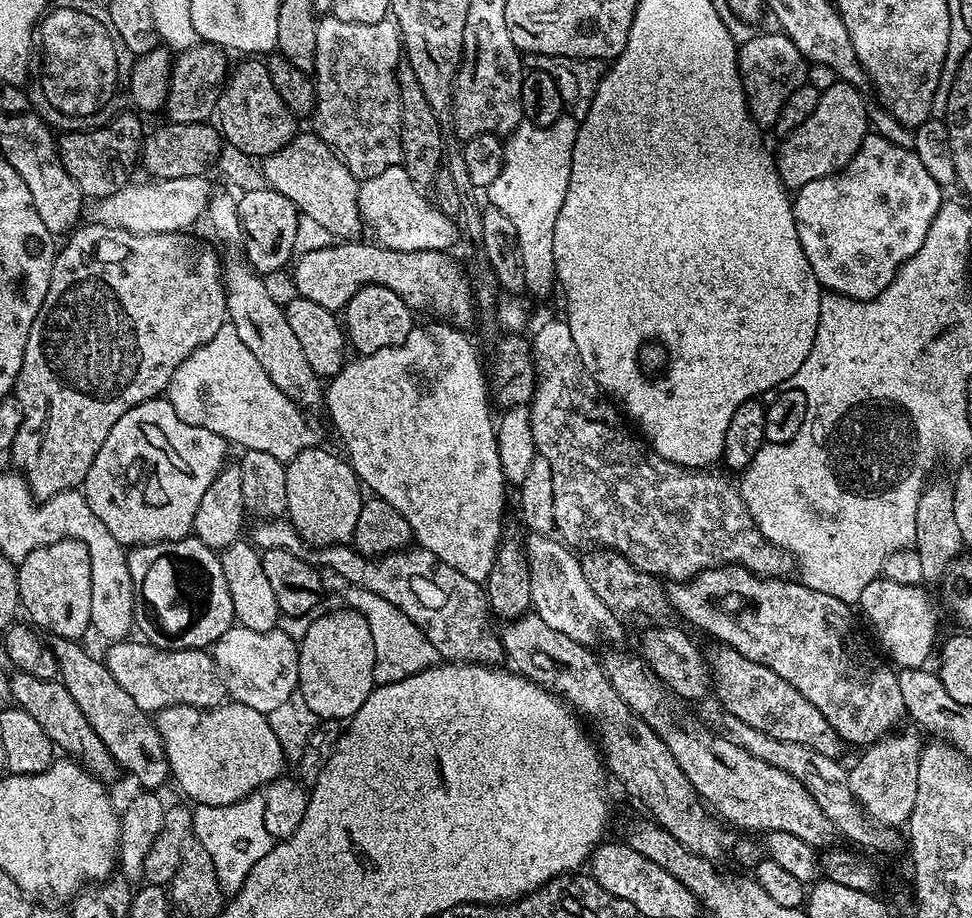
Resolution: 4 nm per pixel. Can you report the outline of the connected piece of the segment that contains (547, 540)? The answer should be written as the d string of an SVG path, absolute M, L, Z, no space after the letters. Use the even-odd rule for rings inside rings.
M532 534L526 540L532 608L535 615L540 616L546 626L566 634L566 638L574 638L574 642L579 644L595 645L599 632L608 640L618 639L621 621L612 616L610 610L595 596L583 574L581 557L575 556L572 553L575 551L569 545L559 539L552 539L551 535Z

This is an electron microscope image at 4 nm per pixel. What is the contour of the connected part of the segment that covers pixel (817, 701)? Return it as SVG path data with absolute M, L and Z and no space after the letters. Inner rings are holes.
M725 564L722 568L711 568L705 572L700 572L692 580L669 583L666 593L673 613L676 611L682 619L689 620L694 627L701 628L708 636L713 636L713 641L727 644L729 648L738 650L738 654L742 654L746 658L750 658L754 662L758 662L762 666L774 670L774 674L778 674L778 678L786 678L786 682L790 682L790 686L794 686L794 690L798 690L798 694L802 694L802 698L806 698L806 702L810 702L813 706L818 706L818 710L822 713L822 718L826 718L826 722L830 722L830 726L834 726L834 730L839 734L841 741L845 745L873 745L876 741L888 736L897 727L895 724L900 719L905 719L906 713L904 711L901 691L898 686L897 673L887 659L881 658L879 660L876 657L877 649L875 647L872 649L864 641L863 634L856 629L856 620L852 617L851 610L848 609L851 608L849 601L834 598L834 594L822 594L822 590L810 590L805 584L799 583L792 578L765 578L757 576L751 569L742 568L739 564Z

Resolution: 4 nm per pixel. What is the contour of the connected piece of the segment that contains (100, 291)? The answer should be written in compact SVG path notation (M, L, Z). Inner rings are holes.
M89 222L85 228L77 227L75 231L67 237L69 239L62 244L57 251L56 261L50 274L50 290L46 290L46 302L42 304L42 310L38 318L34 318L34 326L30 326L30 334L26 342L26 354L22 358L22 370L16 379L14 389L14 400L18 405L21 414L21 424L16 426L16 436L10 449L12 460L22 473L29 492L37 501L49 500L52 496L57 496L63 492L70 492L79 489L84 483L86 474L98 454L102 450L102 442L106 442L106 434L114 430L114 422L126 414L134 406L138 406L147 400L157 399L167 389L170 378L178 366L198 346L210 342L218 330L226 323L226 313L228 304L226 301L226 289L222 279L222 263L212 252L200 252L196 256L196 261L191 264L184 255L188 252L188 244L175 232L150 233L140 235L138 233L124 232L120 228L107 228L97 222Z

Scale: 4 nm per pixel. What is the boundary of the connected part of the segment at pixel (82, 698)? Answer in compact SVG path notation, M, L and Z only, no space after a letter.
M49 635L46 640L48 649L54 654L58 662L59 683L78 702L78 710L82 710L90 726L93 727L98 738L105 743L106 750L113 756L125 773L137 780L139 787L144 790L160 790L164 783L169 783L170 769L164 740L158 734L155 719L149 713L143 712L114 682L110 670L104 665L103 659L91 656L80 640L67 640L61 636Z

